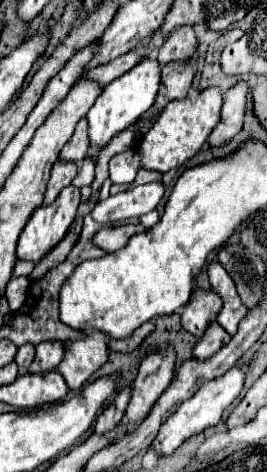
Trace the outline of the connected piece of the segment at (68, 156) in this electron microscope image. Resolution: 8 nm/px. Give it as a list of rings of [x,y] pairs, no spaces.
[[[80,120],[76,130],[74,130],[74,136],[70,138],[70,142],[62,148],[58,160],[64,160],[64,162],[82,162],[84,156],[88,154],[90,150],[90,144],[88,144],[88,134],[86,134],[86,120]]]

